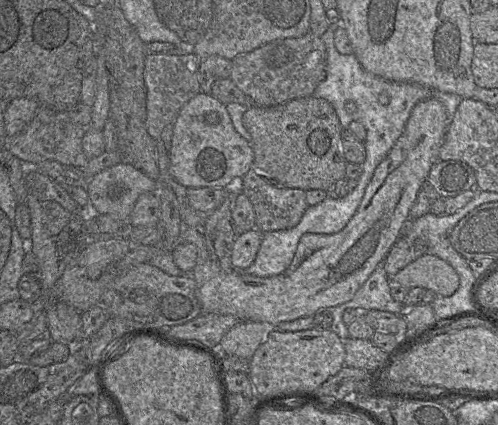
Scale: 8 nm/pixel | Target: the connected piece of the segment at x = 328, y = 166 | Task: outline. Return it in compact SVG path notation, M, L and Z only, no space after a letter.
M311 95L271 107L251 105L242 121L251 136L253 167L271 182L304 191L328 191L346 176L347 161L341 151L342 126L327 100Z

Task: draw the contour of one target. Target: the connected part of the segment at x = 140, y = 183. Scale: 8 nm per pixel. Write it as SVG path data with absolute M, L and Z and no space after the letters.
M118 163L88 179L87 192L94 213L107 214L115 219L129 220L136 200L143 193L157 192L158 182L152 180L134 166Z

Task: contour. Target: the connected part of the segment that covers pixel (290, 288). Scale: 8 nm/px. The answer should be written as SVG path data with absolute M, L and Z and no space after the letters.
M428 98L417 103L403 133L376 167L348 224L335 234L305 233L291 264L279 275L263 278L237 269L224 271L212 260L205 245L191 272L201 314L231 315L240 322L262 322L277 327L282 322L313 316L320 309L352 300L405 231L417 195L432 165L439 161L447 128L447 113L439 100Z

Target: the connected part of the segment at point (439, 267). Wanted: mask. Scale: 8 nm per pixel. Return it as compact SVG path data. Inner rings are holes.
M429 252L390 277L390 281L408 289L414 287L429 289L442 297L452 296L460 285L456 270L449 263Z

